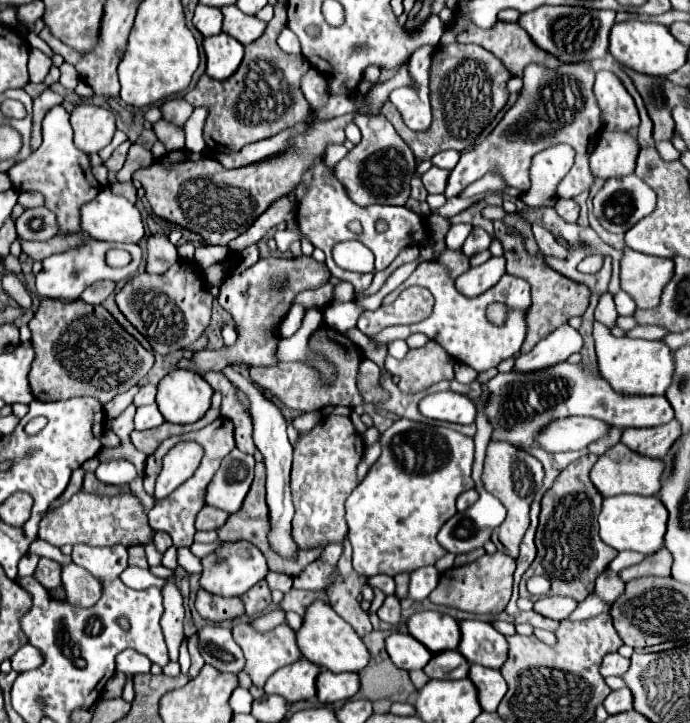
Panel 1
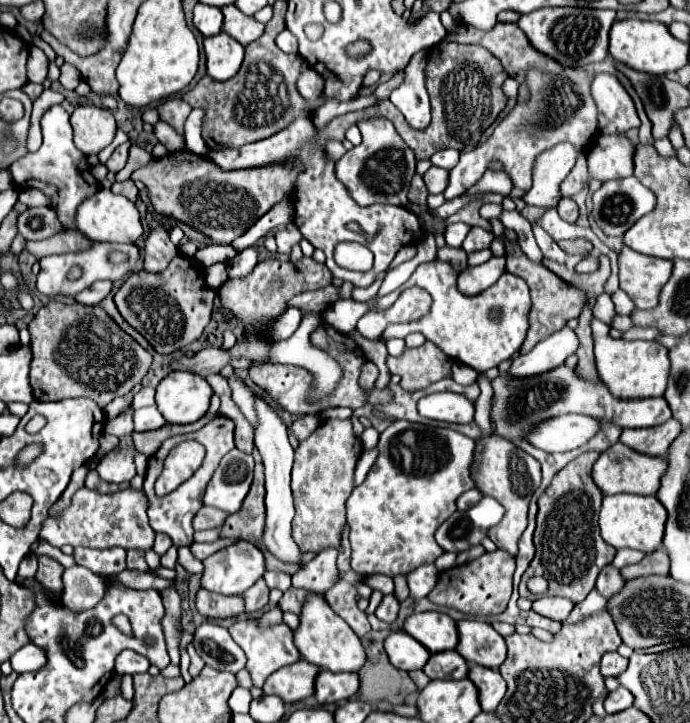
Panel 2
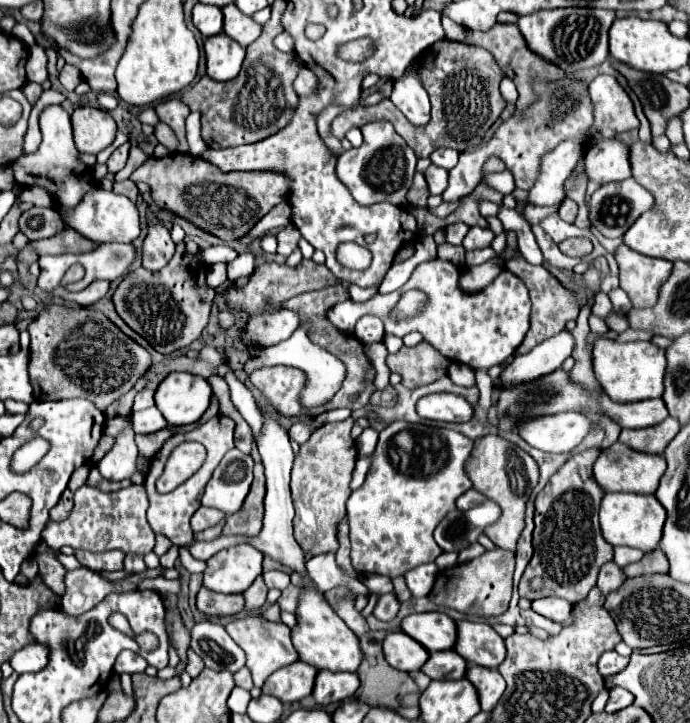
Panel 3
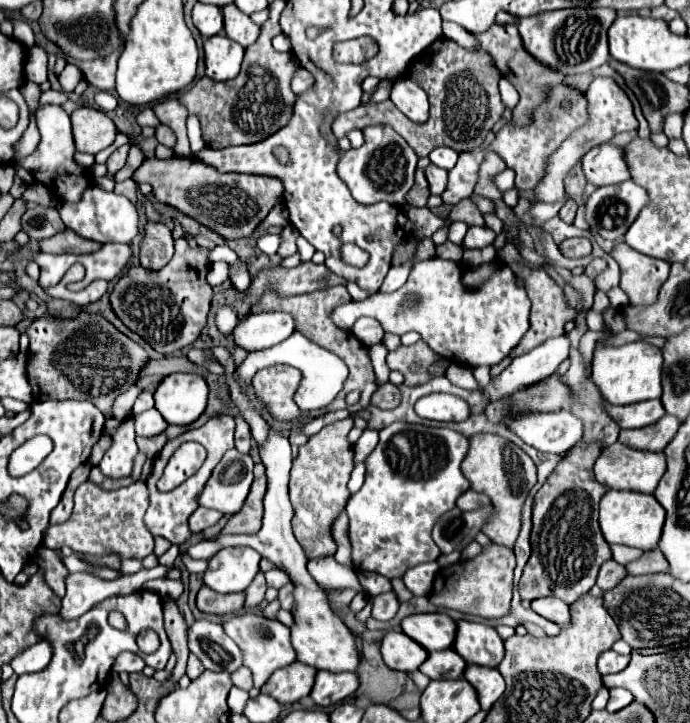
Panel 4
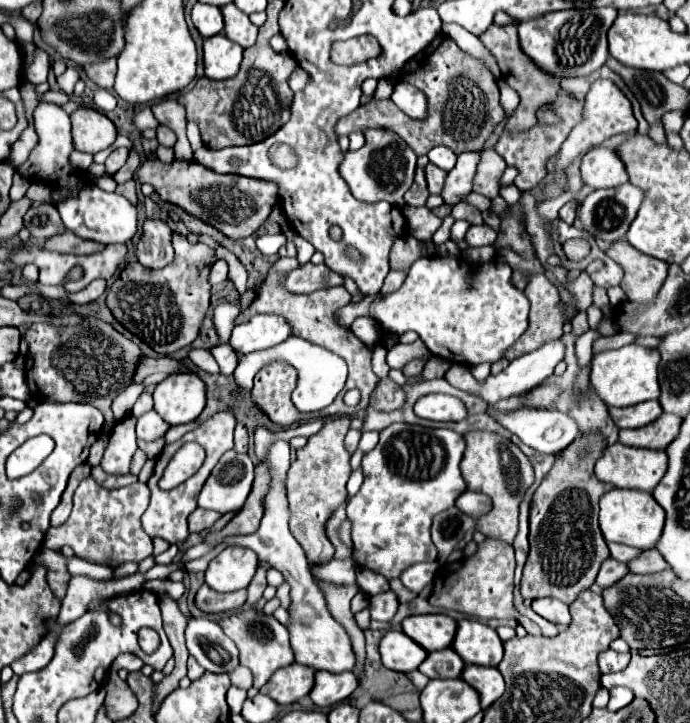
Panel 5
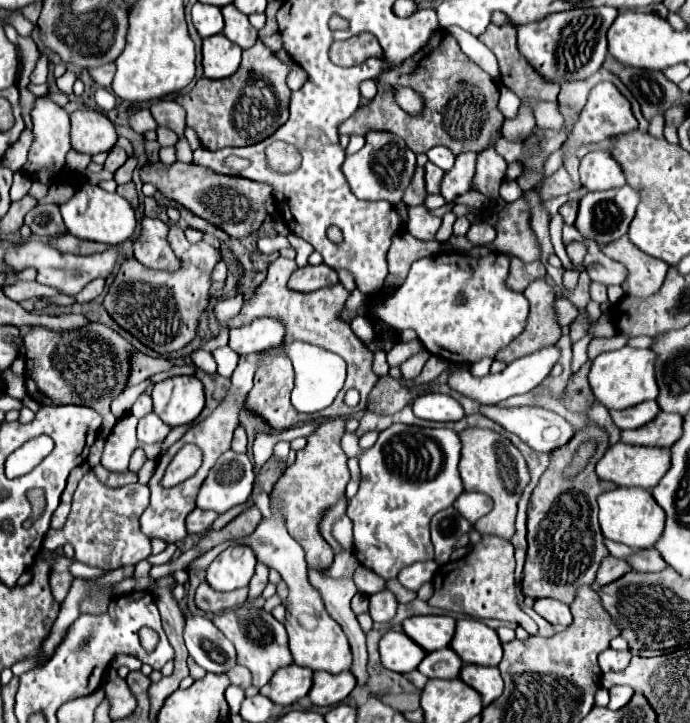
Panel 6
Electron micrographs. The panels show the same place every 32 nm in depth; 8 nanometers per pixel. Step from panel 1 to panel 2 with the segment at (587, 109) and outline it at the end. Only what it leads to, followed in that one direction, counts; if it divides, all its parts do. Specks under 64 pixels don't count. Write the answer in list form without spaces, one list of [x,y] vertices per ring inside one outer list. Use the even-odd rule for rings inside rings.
[[[564,68],[560,76],[548,76],[538,70],[530,70],[526,82],[532,94],[530,100],[524,104],[516,104],[516,108],[496,126],[494,134],[486,142],[482,142],[470,152],[460,154],[460,162],[450,170],[450,182],[444,190],[446,200],[464,196],[468,188],[472,188],[474,182],[482,178],[492,160],[504,164],[504,172],[510,174],[516,188],[528,190],[532,186],[534,158],[540,152],[556,146],[558,142],[572,142],[576,148],[580,148],[576,166],[562,182],[562,194],[572,196],[590,182],[590,174],[586,168],[586,152],[596,136],[596,104],[590,94],[592,76],[588,76],[582,68]]]

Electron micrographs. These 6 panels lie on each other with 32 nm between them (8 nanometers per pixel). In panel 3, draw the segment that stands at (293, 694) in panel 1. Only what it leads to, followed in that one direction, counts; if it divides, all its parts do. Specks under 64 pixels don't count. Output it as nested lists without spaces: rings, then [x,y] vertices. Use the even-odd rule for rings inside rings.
[[[294,662],[290,666],[284,666],[276,670],[262,686],[262,694],[276,696],[280,702],[296,702],[304,696],[312,694],[314,678],[318,670],[314,666],[308,666],[306,662]]]

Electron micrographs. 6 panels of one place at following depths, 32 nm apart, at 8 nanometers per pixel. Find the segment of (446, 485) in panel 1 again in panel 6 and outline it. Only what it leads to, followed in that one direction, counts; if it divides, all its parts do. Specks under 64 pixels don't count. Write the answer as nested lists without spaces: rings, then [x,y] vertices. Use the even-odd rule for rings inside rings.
[[[392,424],[390,428],[378,434],[378,440],[372,448],[362,450],[359,447],[359,438],[354,432],[345,433],[341,446],[348,458],[358,458],[362,470],[362,482],[356,496],[348,504],[348,518],[354,524],[354,554],[358,562],[384,580],[396,578],[396,574],[406,568],[408,564],[420,560],[432,560],[434,548],[430,542],[430,516],[438,510],[448,508],[454,500],[464,492],[462,480],[458,476],[458,460],[460,460],[460,440],[456,432],[442,430],[442,428],[418,428],[406,424]]]

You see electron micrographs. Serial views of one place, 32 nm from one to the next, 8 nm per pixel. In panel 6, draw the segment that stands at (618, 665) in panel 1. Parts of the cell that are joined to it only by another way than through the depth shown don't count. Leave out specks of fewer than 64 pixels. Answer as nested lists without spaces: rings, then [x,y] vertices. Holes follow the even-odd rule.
[[[608,648],[598,656],[602,672],[614,672],[614,670],[624,670],[630,664],[630,650],[614,650]]]

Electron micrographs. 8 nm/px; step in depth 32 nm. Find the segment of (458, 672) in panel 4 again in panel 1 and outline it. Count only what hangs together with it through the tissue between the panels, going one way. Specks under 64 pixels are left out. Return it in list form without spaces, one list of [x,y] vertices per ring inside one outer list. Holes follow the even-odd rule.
[[[448,650],[434,654],[430,662],[424,666],[424,672],[428,678],[442,678],[442,680],[458,680],[466,678],[470,670],[470,664],[460,656],[458,650]]]

